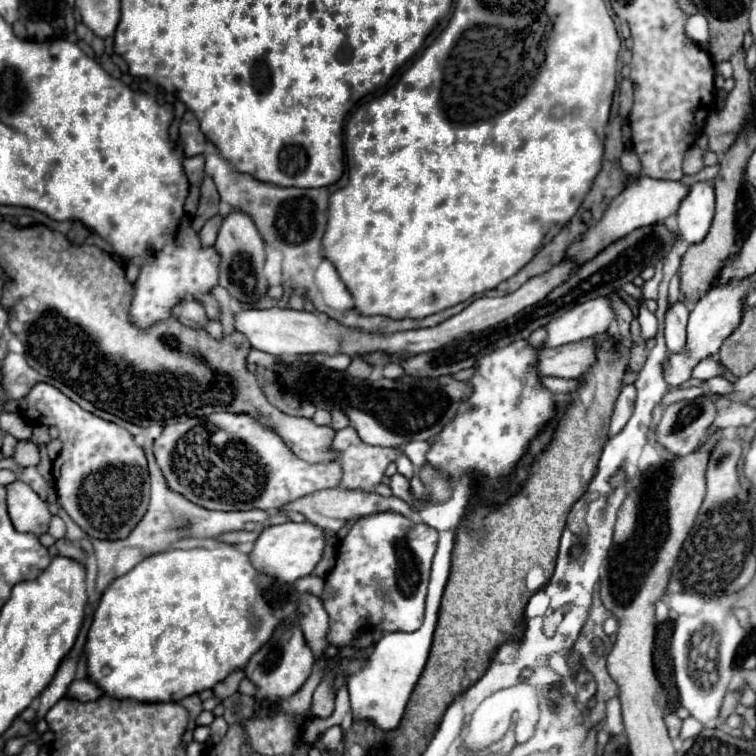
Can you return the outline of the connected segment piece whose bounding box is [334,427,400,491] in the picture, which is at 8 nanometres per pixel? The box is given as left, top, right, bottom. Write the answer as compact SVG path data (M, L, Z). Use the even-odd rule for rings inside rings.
M346 427L336 433L334 449L340 451L340 465L344 467L344 479L340 487L372 491L384 477L390 461L400 455L394 447L370 447L358 439L354 427Z

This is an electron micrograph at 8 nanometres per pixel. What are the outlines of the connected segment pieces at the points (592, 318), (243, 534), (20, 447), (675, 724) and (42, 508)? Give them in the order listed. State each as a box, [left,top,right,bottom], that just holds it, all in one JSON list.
[[546,297,616,347],[220,531,258,543],[12,441,38,467],[664,713,682,739],[6,481,52,535]]

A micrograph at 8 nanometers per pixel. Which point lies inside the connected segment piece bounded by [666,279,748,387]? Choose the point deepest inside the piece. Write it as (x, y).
(717, 314)

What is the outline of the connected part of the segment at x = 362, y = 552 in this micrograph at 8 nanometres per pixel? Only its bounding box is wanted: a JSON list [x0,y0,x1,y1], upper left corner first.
[322,511,438,649]

